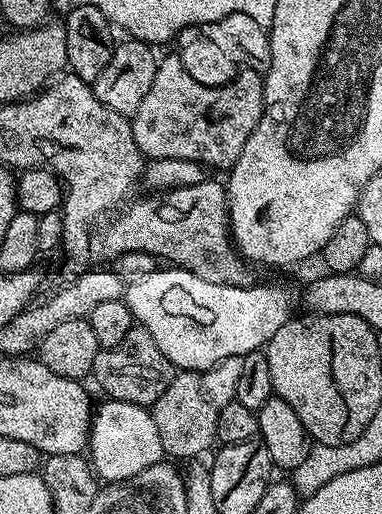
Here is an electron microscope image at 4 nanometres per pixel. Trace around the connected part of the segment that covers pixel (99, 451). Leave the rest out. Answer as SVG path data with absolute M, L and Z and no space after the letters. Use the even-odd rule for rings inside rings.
M105 399L102 402L96 406L87 446L90 464L98 478L107 483L122 481L149 466L160 464L164 460L165 452L152 412L142 405L126 401Z

